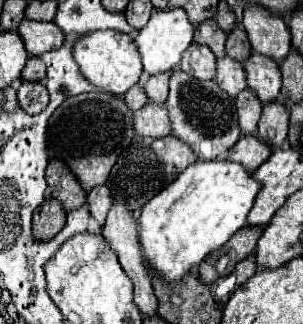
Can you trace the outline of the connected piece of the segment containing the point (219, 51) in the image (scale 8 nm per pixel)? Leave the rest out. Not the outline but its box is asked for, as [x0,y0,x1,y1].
[195,19,225,57]

